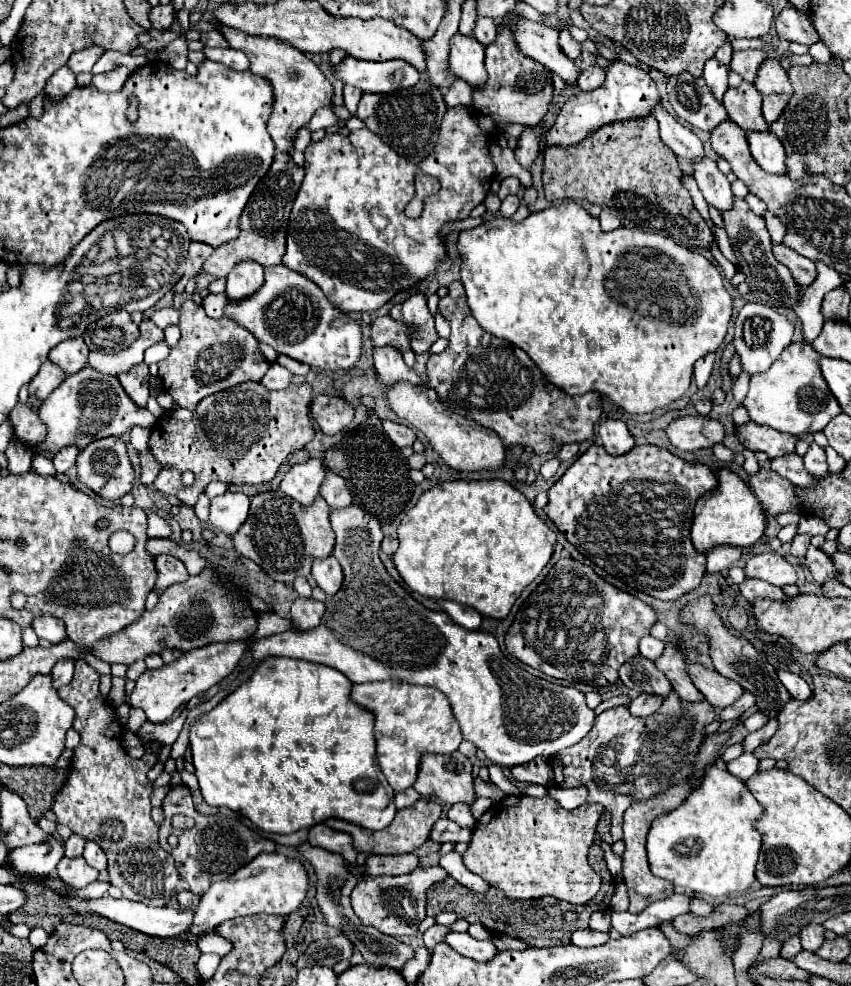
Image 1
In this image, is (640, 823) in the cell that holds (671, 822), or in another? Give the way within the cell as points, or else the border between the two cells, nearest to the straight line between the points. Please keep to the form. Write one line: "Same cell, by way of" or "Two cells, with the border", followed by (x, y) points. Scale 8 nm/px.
Two cells, with the border (649, 863), (647, 862), (646, 845), (651, 824), (656, 819), (661, 818), (662, 815), (671, 813), (676, 807), (679, 807), (693, 789)

